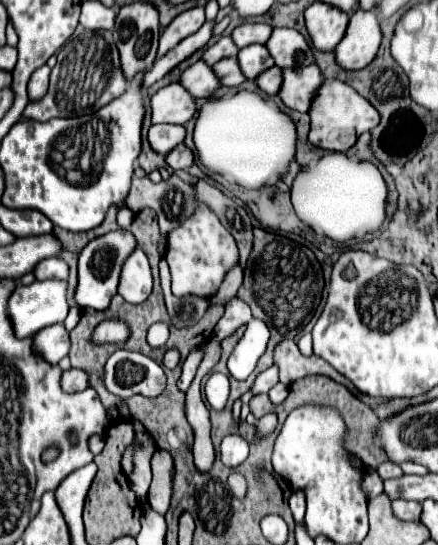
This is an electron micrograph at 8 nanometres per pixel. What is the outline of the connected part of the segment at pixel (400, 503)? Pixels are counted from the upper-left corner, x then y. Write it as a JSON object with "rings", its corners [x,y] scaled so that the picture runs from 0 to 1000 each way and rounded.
{"rings":[[[906,916],[906,919],[897,919],[897,938],[920,956],[952,956],[961,945],[961,923]]]}

